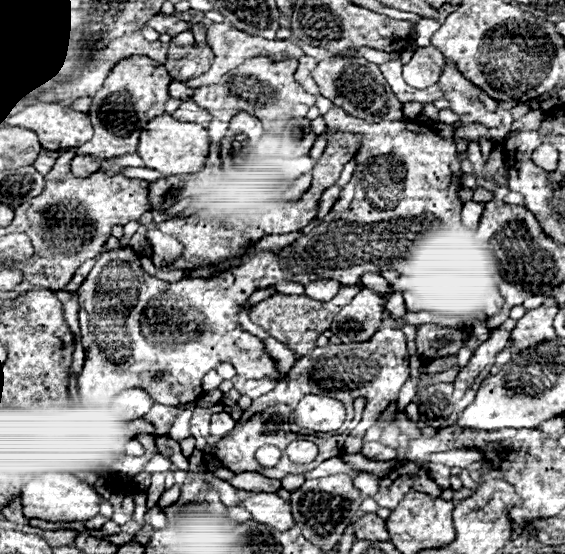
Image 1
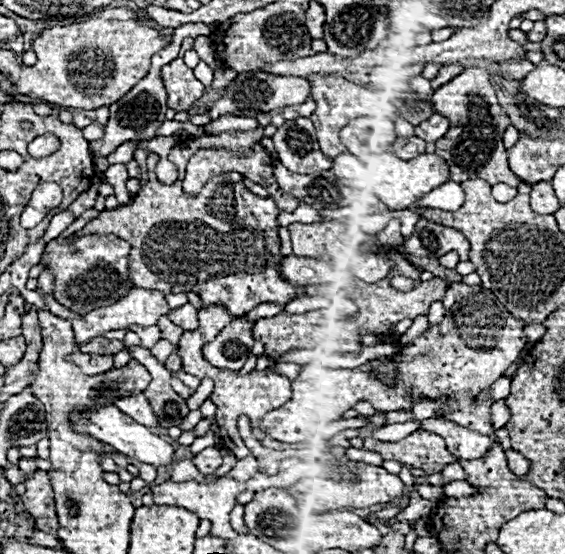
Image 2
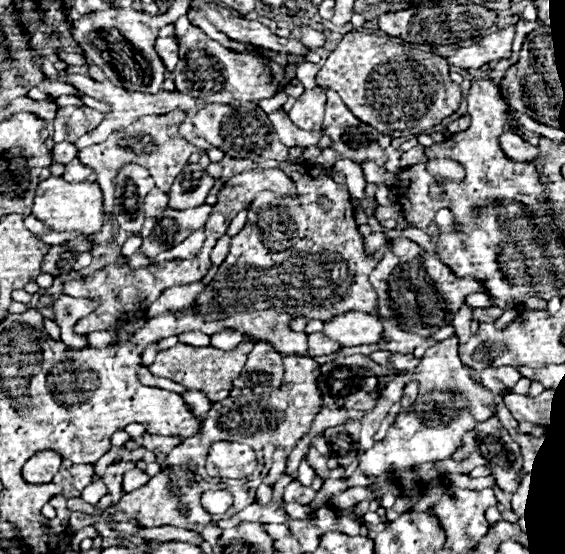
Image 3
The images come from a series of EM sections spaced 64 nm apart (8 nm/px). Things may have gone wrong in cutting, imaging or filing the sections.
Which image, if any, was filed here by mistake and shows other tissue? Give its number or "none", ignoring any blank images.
none

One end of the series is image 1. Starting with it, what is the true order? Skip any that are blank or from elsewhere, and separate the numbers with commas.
1, 3, 2

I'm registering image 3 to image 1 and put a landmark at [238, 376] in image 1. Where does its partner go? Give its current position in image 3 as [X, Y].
[147, 431]

